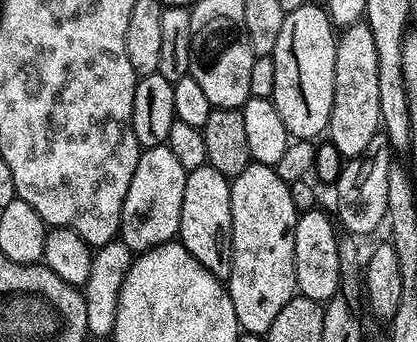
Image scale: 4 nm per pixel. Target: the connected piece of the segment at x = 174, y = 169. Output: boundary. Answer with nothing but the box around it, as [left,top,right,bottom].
[119,144,187,254]

